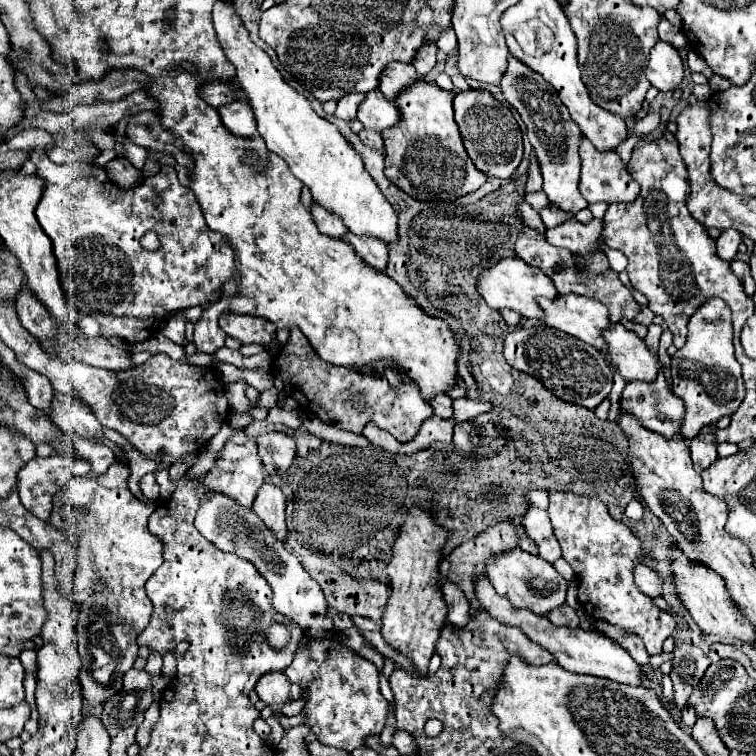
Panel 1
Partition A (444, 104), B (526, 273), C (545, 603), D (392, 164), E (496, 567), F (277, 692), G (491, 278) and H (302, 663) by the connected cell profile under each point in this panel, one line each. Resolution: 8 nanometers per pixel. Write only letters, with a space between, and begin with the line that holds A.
A D
B G
C E
F
H

